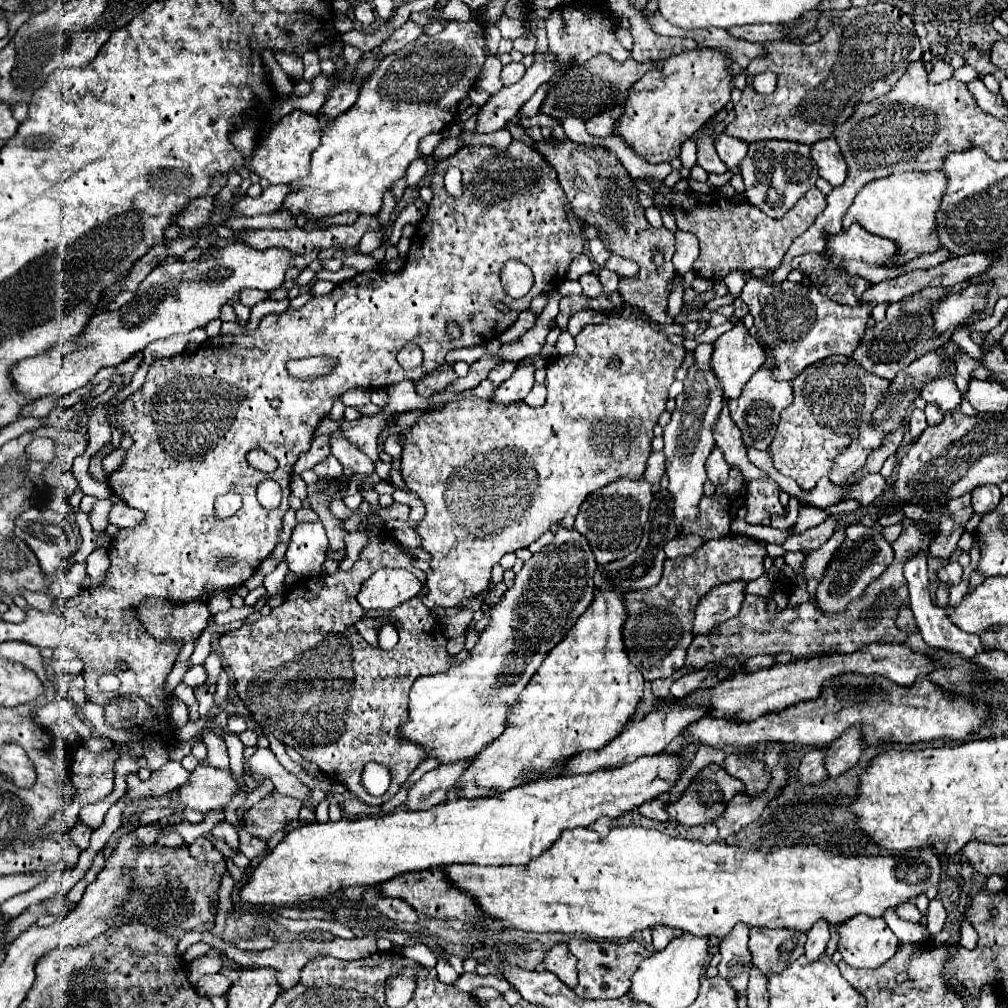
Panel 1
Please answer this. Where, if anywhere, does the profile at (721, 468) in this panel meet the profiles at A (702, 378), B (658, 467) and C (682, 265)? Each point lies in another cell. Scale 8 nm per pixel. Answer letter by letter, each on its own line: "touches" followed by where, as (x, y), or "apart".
A: touches (705, 461)
B: apart
C: apart

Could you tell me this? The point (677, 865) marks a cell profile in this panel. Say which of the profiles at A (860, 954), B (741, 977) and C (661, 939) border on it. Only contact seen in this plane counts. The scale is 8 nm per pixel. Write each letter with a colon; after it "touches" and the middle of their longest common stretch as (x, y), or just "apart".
A: touches (858, 914)
B: touches (736, 925)
C: touches (667, 926)

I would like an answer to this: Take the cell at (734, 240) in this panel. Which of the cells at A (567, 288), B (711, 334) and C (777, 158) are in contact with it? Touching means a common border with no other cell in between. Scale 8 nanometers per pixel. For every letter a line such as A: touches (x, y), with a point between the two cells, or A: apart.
A: apart
B: apart
C: touches (785, 213)

